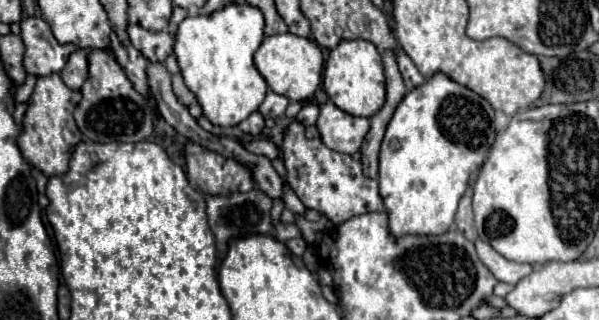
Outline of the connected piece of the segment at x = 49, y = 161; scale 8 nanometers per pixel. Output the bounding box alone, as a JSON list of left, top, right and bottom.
[18,73,82,177]

